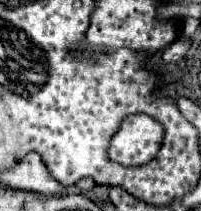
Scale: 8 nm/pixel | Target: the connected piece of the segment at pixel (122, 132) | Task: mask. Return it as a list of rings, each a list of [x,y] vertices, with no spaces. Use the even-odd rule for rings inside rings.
[[[133,114],[121,122],[119,132],[109,146],[109,158],[123,166],[137,166],[153,158],[161,144],[161,126],[145,116]]]

